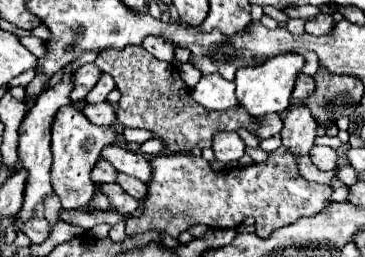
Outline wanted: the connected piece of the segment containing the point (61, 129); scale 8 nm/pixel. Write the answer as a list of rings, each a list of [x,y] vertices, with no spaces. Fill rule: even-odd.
[[[69,105],[63,107],[55,121],[53,121],[53,143],[51,143],[51,151],[53,151],[53,167],[51,167],[51,185],[53,185],[53,193],[61,199],[61,205],[65,209],[77,209],[83,207],[91,201],[93,193],[95,193],[95,183],[91,181],[89,173],[93,169],[93,165],[99,159],[99,153],[105,145],[111,145],[119,139],[119,133],[113,127],[99,127],[93,125],[77,107]]]

